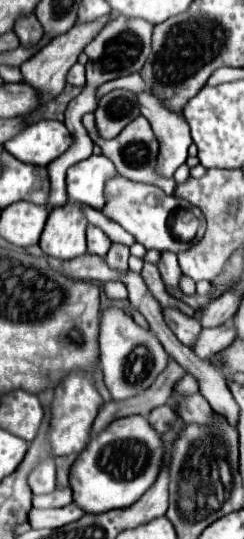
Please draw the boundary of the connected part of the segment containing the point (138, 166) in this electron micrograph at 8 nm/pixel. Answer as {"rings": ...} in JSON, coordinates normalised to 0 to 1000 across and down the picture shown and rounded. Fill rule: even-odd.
{"rings":[[[352,210],[336,217],[336,228],[377,262],[418,273],[418,284],[475,306],[475,314],[484,314],[484,321],[492,321],[500,328],[516,328],[516,332],[533,332],[533,336],[574,336],[574,340],[648,343],[648,347],[672,351],[689,362],[713,358],[713,343],[721,343],[713,336],[672,336],[672,332],[639,336],[631,306],[639,306],[639,288],[648,288],[648,262],[639,262],[639,254],[631,254],[631,247],[623,247],[623,236],[607,232],[607,224],[598,224],[582,213],[566,213],[484,254],[467,254],[467,258],[455,260],[430,260],[410,252],[389,252],[393,232],[385,210]]]}

